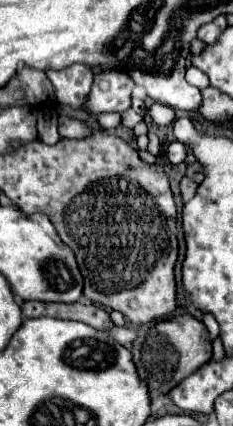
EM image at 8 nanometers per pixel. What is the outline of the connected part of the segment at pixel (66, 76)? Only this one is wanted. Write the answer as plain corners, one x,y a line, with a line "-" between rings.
67,66
67,70
47,70
47,78
55,86
55,96
61,104
85,112
85,100
93,84
93,70
89,66

